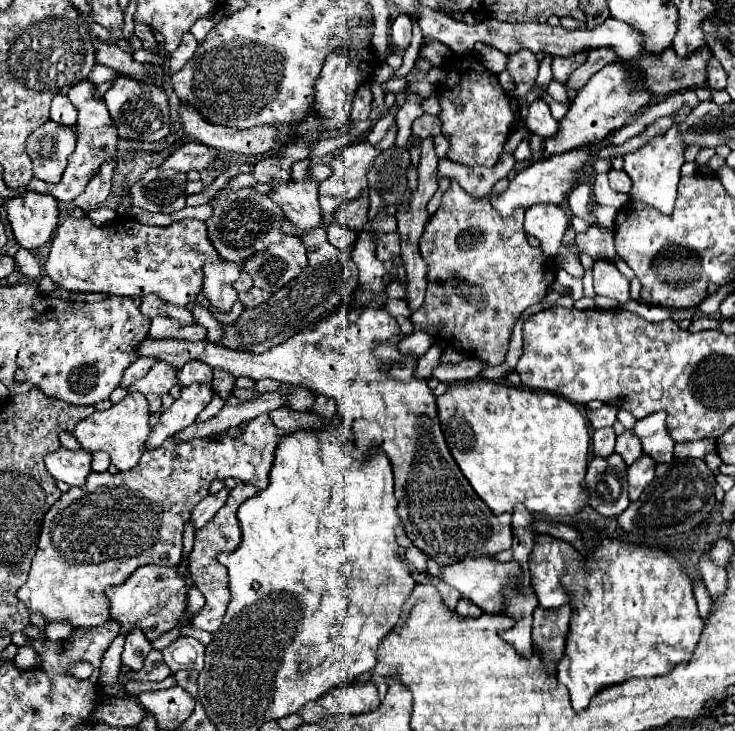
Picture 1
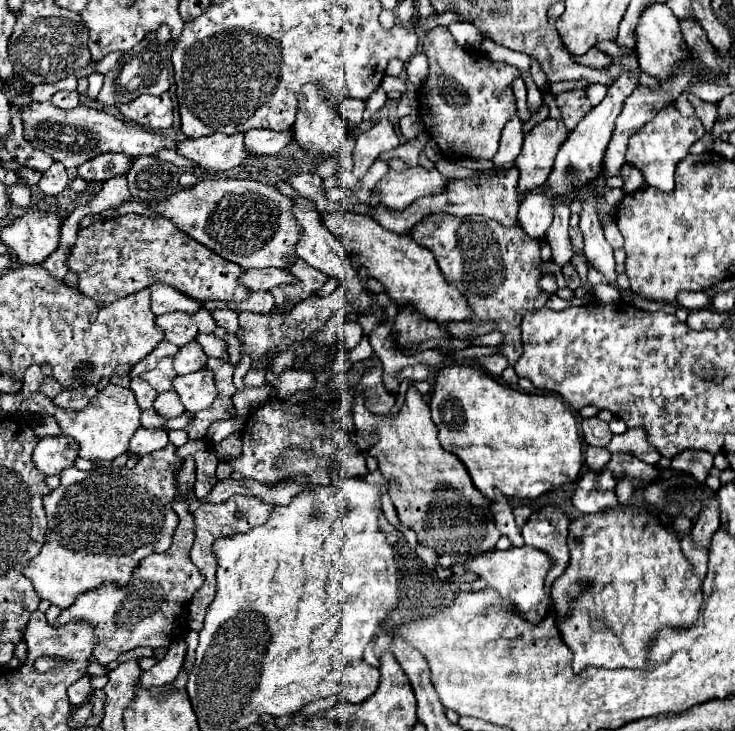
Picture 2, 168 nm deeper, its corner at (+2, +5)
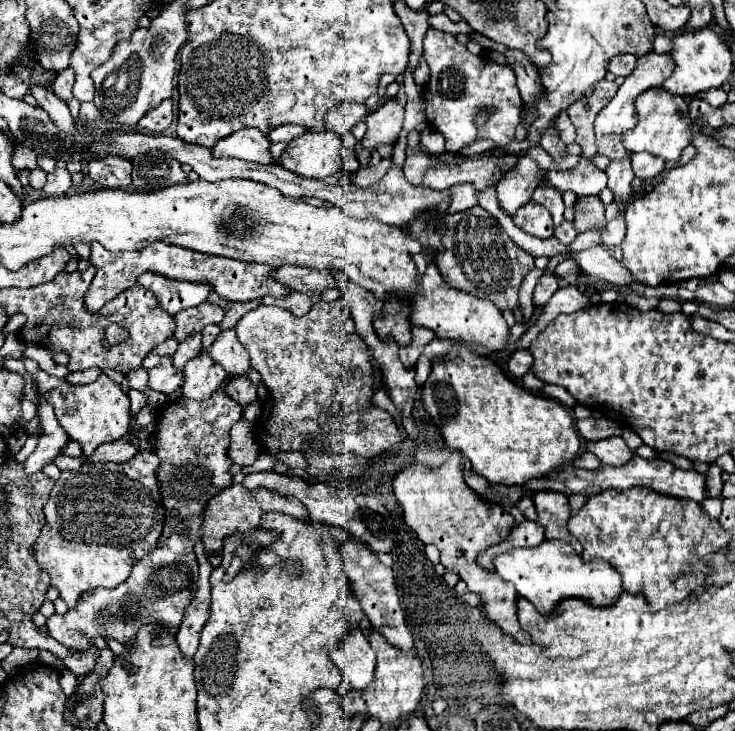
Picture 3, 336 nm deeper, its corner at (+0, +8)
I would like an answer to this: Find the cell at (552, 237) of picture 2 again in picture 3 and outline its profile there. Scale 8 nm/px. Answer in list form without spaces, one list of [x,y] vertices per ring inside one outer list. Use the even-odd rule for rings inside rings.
[[[537,187],[535,193],[533,193],[533,201],[535,201],[535,203],[541,203],[541,205],[545,205],[545,207],[549,209],[555,227],[559,227],[559,225],[563,223],[565,205],[563,205],[561,191],[557,191],[557,189],[553,189],[553,187]]]

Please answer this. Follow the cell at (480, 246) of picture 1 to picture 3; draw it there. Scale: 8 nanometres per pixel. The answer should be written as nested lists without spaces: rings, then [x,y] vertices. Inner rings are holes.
[[[481,207],[447,215],[443,219],[443,227],[443,239],[451,243],[451,249],[435,253],[435,263],[443,279],[459,291],[493,301],[501,311],[515,311],[515,307],[519,309],[519,287],[525,275],[535,269],[533,257],[523,249],[515,247],[515,243],[501,229],[501,225],[487,219],[487,211],[483,211]]]

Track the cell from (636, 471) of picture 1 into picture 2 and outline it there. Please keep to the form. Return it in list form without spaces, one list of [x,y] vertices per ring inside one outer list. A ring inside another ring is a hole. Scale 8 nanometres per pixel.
[[[623,478],[623,480],[617,482],[617,498],[619,498],[619,504],[629,504],[629,500],[631,500],[631,492],[633,492],[631,480]]]

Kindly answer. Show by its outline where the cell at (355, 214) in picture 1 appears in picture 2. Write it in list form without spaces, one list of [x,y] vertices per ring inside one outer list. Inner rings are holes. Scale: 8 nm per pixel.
[[[415,166],[401,172],[389,170],[387,176],[379,180],[377,188],[383,206],[403,210],[417,198],[445,192],[445,184],[449,184],[449,180],[437,168],[427,170],[423,166]]]

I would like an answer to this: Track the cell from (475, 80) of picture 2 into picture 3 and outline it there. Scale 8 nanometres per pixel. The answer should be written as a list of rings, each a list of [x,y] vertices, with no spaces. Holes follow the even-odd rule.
[[[437,29],[427,31],[423,39],[423,57],[431,69],[431,79],[423,87],[427,123],[443,133],[447,153],[459,153],[463,147],[481,139],[493,141],[497,147],[507,147],[515,139],[523,101],[511,69],[497,65],[485,55],[471,55],[455,35]],[[483,109],[489,111],[489,117],[483,125],[477,125],[475,115]]]

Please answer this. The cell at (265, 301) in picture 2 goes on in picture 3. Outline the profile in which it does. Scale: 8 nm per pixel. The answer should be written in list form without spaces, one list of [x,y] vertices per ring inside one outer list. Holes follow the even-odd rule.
[[[215,293],[209,295],[209,303],[217,303],[225,309],[225,317],[221,321],[221,329],[227,329],[227,327],[235,327],[235,323],[251,309],[259,307],[261,305],[261,299],[255,299],[255,301],[245,301],[245,303],[231,303],[231,301],[225,301],[225,299],[219,299]]]

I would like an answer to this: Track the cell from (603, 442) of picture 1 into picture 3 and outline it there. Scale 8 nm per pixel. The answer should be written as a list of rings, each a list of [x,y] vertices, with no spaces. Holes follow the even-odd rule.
[[[585,451],[585,453],[581,453],[581,455],[575,459],[575,465],[577,465],[577,467],[583,467],[583,469],[599,469],[599,467],[601,467],[601,461],[599,461],[593,453]]]

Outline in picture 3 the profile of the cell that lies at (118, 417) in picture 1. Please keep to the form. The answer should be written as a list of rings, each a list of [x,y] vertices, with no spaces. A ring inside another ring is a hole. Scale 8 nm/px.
[[[23,357],[23,363],[29,375],[35,377],[41,397],[53,405],[61,427],[83,447],[83,455],[89,457],[101,443],[117,441],[129,433],[129,395],[123,393],[123,389],[107,375],[101,375],[89,385],[69,385],[65,379],[57,379],[41,371],[33,359]]]

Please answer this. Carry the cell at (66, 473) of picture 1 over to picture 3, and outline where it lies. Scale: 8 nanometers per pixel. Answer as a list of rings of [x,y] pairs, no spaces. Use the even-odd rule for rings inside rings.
[[[41,399],[41,407],[39,407],[39,419],[43,423],[43,435],[37,443],[37,449],[25,461],[25,473],[37,473],[45,465],[53,463],[55,457],[63,455],[63,449],[71,441],[69,435],[65,433],[65,429],[55,419],[51,405],[45,403],[43,399]]]

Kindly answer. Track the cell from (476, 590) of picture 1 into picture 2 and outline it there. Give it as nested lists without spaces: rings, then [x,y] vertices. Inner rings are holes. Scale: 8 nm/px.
[[[511,546],[509,550],[503,550],[503,552],[493,550],[465,564],[467,570],[473,570],[481,578],[485,578],[489,586],[495,588],[503,598],[513,600],[531,624],[539,624],[551,612],[551,596],[545,592],[545,576],[551,566],[553,566],[553,560],[549,560],[545,552],[529,546],[521,546],[521,548]]]

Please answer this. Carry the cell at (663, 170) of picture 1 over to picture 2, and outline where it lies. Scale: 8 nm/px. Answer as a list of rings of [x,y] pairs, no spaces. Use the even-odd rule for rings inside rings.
[[[673,102],[667,104],[667,108],[661,108],[661,112],[657,112],[657,116],[653,120],[649,120],[647,124],[643,124],[631,138],[629,138],[629,148],[627,148],[627,162],[635,164],[643,176],[645,182],[649,186],[655,186],[663,192],[671,192],[673,190],[673,174],[675,168],[679,164],[681,158],[687,156],[689,148],[701,140],[705,134],[703,124],[699,122],[697,116],[681,116],[679,110],[675,108]]]

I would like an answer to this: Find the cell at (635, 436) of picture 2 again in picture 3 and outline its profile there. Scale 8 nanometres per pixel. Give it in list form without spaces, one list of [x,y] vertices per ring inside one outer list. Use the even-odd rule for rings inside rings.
[[[607,437],[597,443],[587,443],[585,449],[595,453],[601,459],[601,463],[605,463],[605,465],[623,465],[631,457],[637,455],[633,449],[627,447],[623,437]]]

